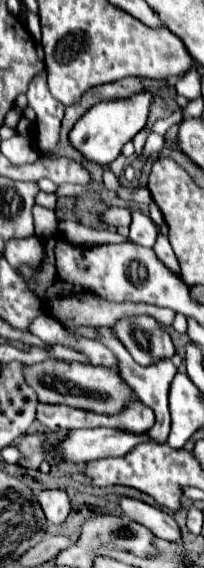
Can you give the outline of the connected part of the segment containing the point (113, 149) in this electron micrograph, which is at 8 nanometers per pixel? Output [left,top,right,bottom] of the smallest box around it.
[70,93,152,165]

